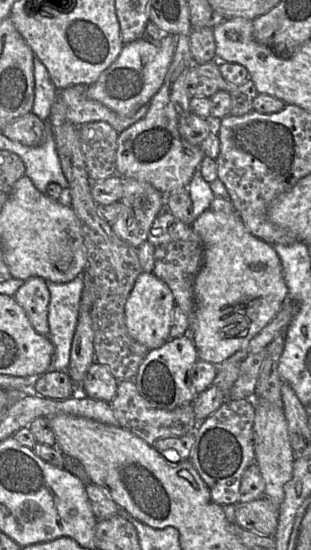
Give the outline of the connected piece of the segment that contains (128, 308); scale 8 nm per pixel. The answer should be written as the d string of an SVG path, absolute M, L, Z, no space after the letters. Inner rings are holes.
M153 272L138 275L134 287L125 304L125 323L130 336L149 350L162 346L170 339L172 312L175 299L169 286Z

